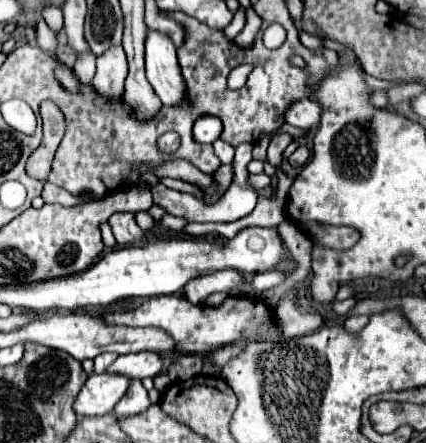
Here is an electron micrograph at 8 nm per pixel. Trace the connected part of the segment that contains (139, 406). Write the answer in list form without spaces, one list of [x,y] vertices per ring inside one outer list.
[[[134,379],[132,387],[126,391],[126,395],[120,399],[120,403],[114,407],[114,413],[118,419],[126,419],[126,417],[144,413],[148,407],[150,407],[148,391],[142,387],[142,383],[138,379]]]

